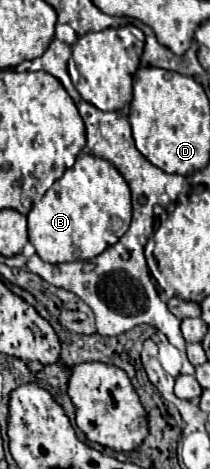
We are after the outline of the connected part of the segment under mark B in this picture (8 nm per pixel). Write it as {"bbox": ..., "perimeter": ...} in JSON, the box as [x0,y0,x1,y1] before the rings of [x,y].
{"bbox":[28,154,130,264],"perimeter":[[[80,154],[76,164],[44,194],[42,202],[28,212],[28,240],[48,264],[90,260],[120,240],[130,218],[130,188],[120,172],[104,158]]]}

